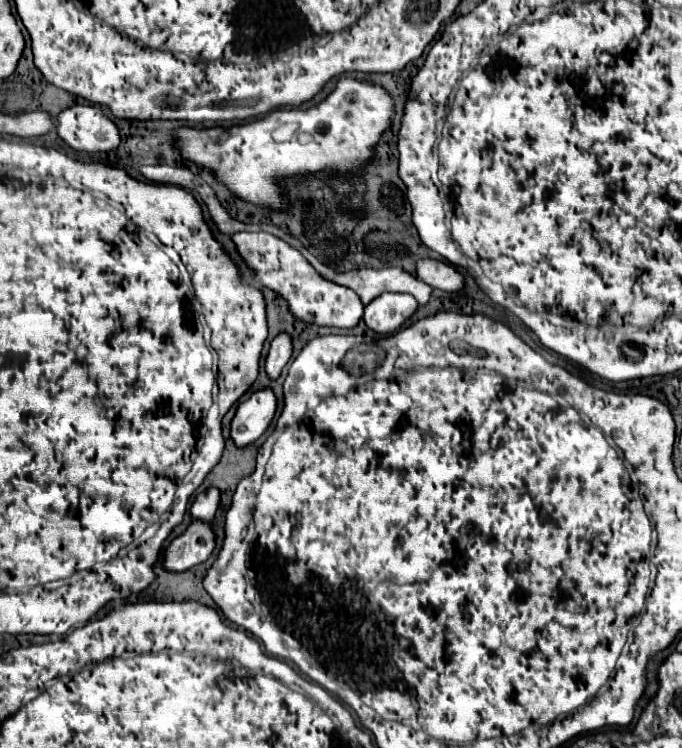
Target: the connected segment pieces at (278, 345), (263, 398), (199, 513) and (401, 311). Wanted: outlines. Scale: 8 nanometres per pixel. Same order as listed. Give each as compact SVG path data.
M278 334L272 344L270 344L270 352L266 356L266 362L264 362L264 370L266 370L266 376L270 380L276 380L282 372L282 368L286 366L286 362L290 360L292 356L292 340L288 334Z
M272 390L254 392L244 404L238 406L236 416L232 420L232 440L236 448L244 448L256 442L266 428L270 426L276 414L276 396Z
M208 488L206 492L200 492L190 508L192 520L202 520L202 522L210 524L214 520L218 504L220 504L220 490Z
M382 294L370 306L366 306L364 322L376 334L396 332L418 308L418 302L410 294Z

